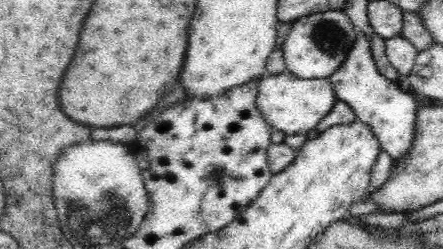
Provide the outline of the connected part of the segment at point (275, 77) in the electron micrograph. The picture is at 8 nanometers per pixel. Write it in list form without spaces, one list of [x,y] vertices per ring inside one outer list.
[[[285,69],[281,73],[266,74],[259,78],[255,103],[263,119],[272,126],[273,132],[281,131],[288,136],[291,134],[305,135],[309,130],[316,128],[319,120],[331,112],[337,99],[332,82],[328,78],[297,78],[292,72]]]

